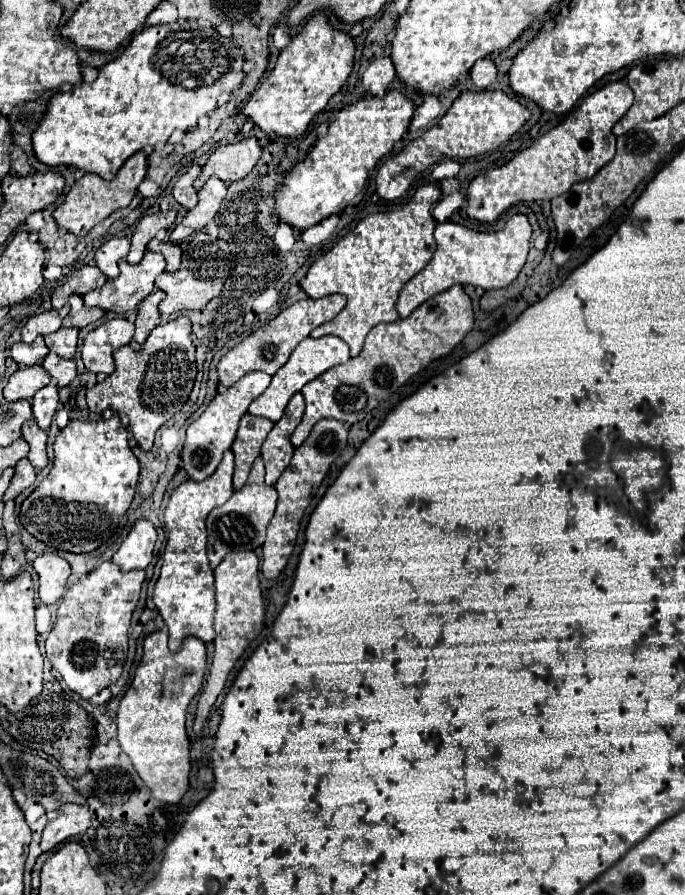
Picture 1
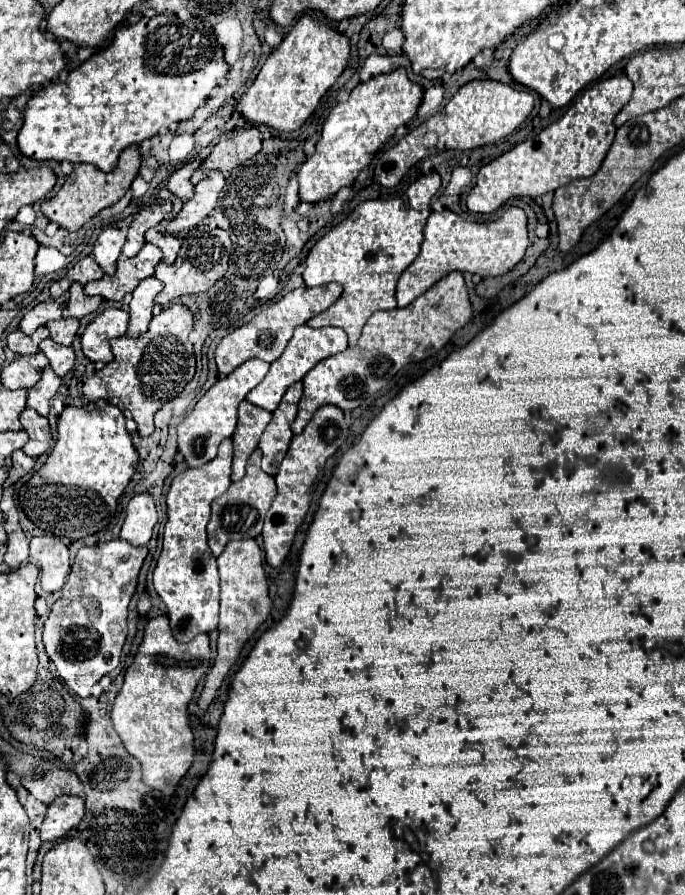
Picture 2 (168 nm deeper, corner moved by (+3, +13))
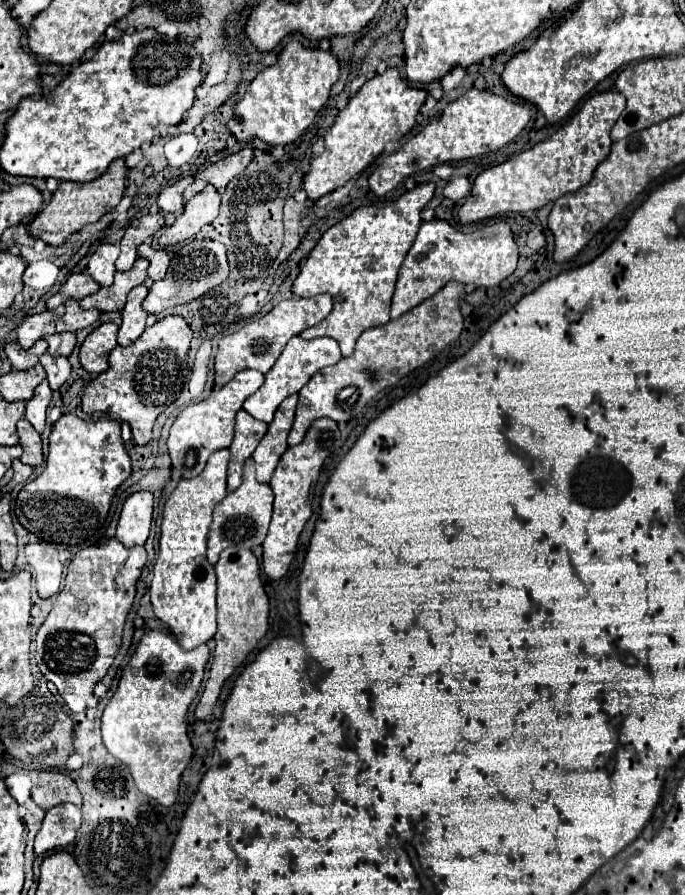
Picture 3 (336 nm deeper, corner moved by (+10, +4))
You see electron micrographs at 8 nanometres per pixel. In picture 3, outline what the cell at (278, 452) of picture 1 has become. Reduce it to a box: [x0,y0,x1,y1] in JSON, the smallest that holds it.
[253,394,297,482]

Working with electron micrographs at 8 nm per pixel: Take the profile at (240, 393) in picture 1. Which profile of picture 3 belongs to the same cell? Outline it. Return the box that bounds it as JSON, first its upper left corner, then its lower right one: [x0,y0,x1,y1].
[169,370,265,478]

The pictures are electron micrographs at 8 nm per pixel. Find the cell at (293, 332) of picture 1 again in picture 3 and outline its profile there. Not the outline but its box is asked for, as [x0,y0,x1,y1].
[215,294,333,386]

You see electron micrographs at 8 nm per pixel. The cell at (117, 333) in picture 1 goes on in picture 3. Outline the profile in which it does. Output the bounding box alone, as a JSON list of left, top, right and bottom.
[79,322,119,374]

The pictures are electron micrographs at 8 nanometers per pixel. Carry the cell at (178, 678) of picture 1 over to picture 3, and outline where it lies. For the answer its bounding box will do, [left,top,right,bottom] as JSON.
[101,630,209,806]

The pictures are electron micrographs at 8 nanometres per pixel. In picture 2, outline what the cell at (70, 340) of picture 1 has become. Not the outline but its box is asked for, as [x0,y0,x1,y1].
[46,319,80,345]

